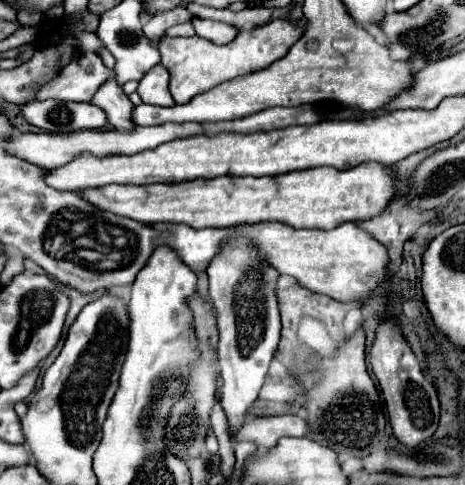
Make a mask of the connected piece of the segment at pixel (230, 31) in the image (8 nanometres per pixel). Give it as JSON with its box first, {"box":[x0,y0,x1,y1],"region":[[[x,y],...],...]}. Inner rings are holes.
{"box":[192,18,238,44],"region":[[[192,18],[192,26],[200,38],[206,38],[214,44],[228,44],[238,34],[238,28],[234,26],[212,22],[212,20],[202,20],[202,18]]]}

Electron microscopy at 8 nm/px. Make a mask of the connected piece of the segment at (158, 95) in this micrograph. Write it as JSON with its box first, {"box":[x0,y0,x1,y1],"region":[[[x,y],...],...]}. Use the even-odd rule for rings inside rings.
{"box":[138,64,174,106],"region":[[[158,64],[154,66],[140,82],[138,94],[144,104],[154,104],[154,106],[174,106],[174,100],[168,92],[168,70]]]}

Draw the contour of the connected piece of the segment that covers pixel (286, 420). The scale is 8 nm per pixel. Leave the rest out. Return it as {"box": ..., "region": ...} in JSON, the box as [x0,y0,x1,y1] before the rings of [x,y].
{"box":[234,414,306,450],"region":[[[282,414],[282,416],[252,416],[234,436],[236,442],[250,440],[258,444],[258,448],[268,450],[278,444],[280,438],[306,436],[306,420],[296,414]]]}

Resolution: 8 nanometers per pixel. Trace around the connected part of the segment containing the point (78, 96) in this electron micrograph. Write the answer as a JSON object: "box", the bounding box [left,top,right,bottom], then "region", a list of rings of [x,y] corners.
{"box":[38,52,114,102],"region":[[[78,52],[68,66],[62,68],[58,80],[48,82],[40,92],[38,100],[62,100],[62,102],[90,102],[94,92],[106,82],[114,78],[114,72],[108,70],[100,56],[94,52]]]}

